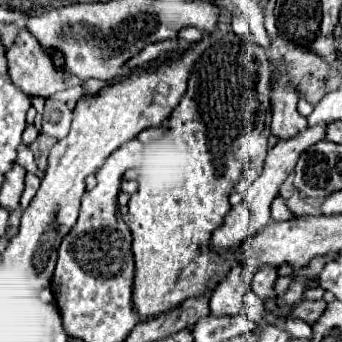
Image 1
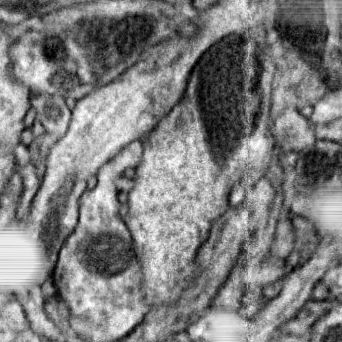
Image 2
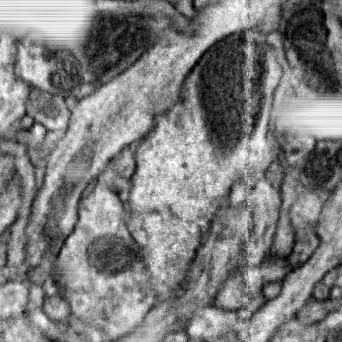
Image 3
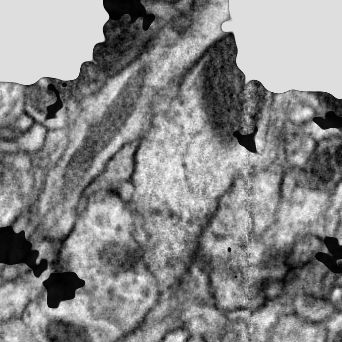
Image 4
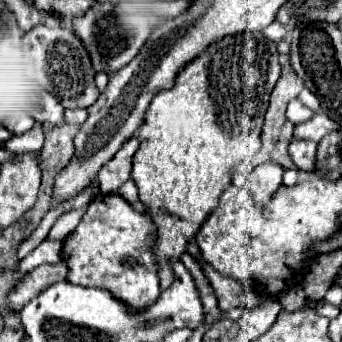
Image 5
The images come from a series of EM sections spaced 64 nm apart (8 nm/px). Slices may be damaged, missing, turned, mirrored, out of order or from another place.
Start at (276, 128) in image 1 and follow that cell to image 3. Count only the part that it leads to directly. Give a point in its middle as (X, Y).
(293, 136)

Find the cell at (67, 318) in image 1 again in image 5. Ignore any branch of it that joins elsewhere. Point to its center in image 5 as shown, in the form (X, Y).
(114, 248)

